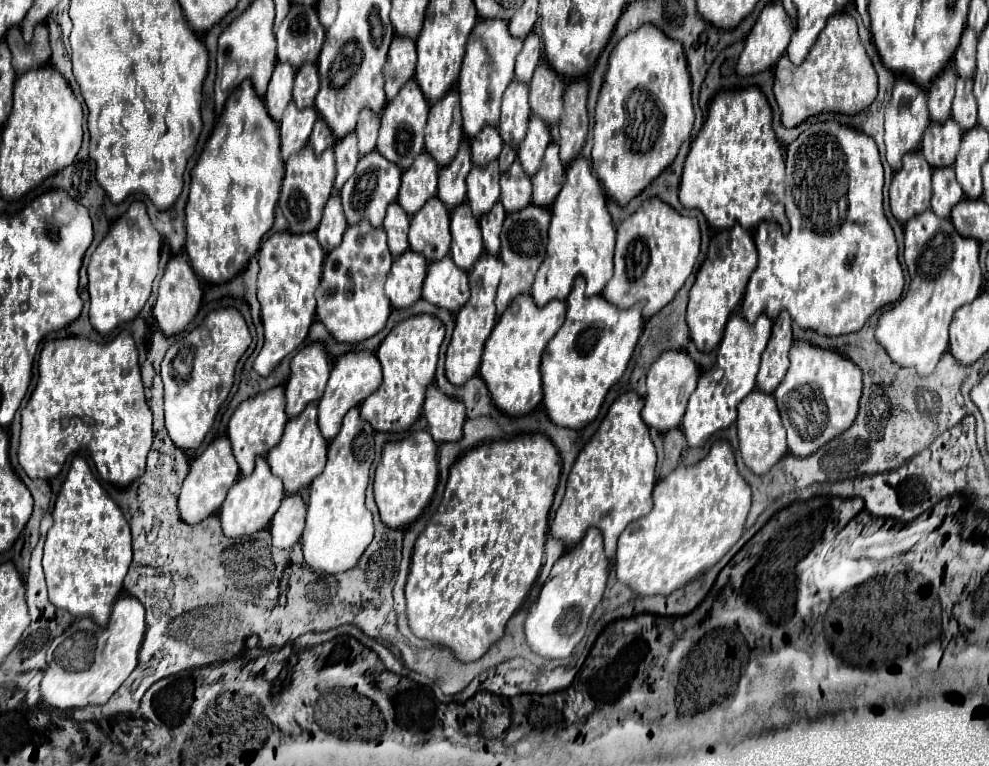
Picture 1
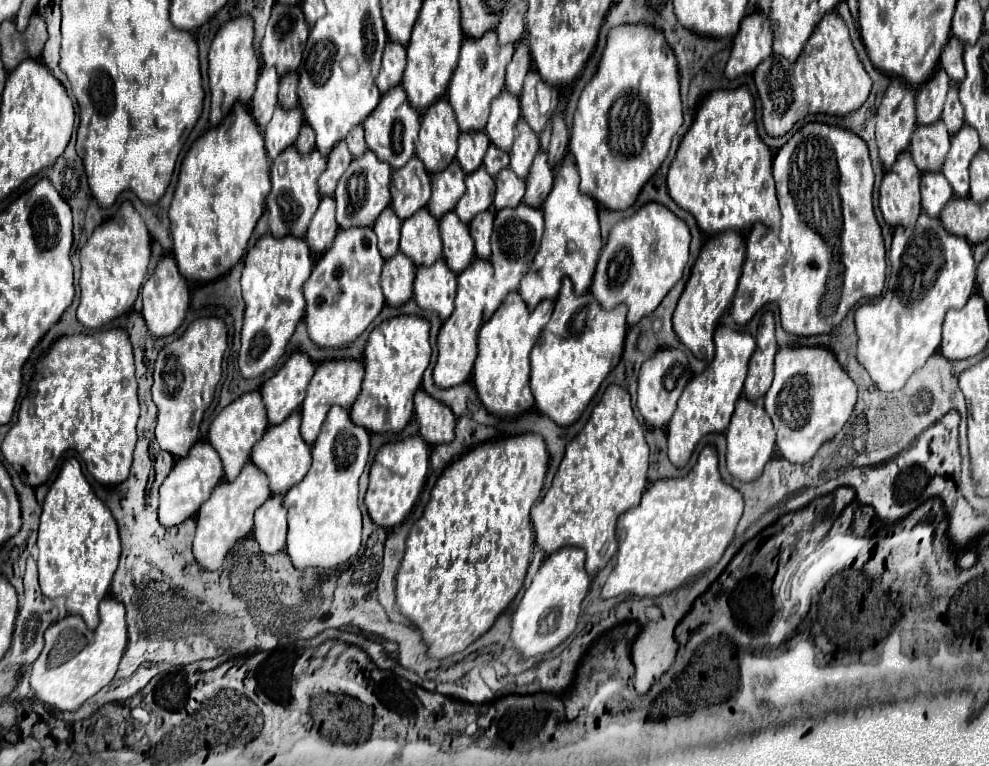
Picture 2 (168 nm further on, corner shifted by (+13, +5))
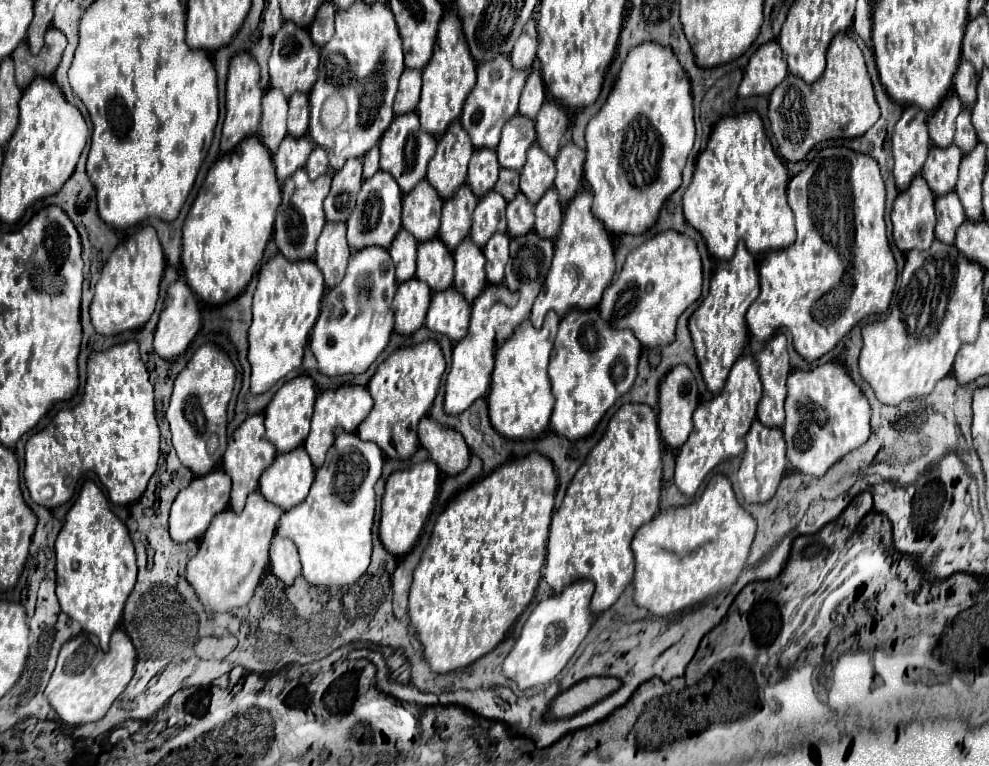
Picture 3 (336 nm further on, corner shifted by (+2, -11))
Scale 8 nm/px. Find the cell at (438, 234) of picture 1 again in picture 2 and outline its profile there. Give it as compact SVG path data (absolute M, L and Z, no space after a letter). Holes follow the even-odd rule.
M420 208L414 216L402 222L400 250L414 260L416 266L430 266L442 258L438 220L426 208Z

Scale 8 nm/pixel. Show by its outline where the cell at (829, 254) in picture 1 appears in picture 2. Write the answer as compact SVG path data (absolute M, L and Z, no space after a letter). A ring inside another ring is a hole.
M808 122L776 152L772 170L782 220L774 230L754 224L732 318L746 326L764 304L776 304L788 334L824 334L836 328L860 298L880 296L886 282L884 240L872 206L874 174L868 146L850 130ZM832 150L840 172L838 202L832 190Z

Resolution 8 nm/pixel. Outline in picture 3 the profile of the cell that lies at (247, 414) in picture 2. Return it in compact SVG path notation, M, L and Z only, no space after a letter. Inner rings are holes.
M253 414L249 416L229 438L227 442L227 450L223 454L223 468L229 474L231 482L233 482L233 490L231 490L231 508L235 512L241 512L241 508L245 506L245 498L249 496L249 492L253 492L259 484L259 476L261 472L271 466L271 462L275 460L275 446L263 438L265 436L265 426L263 426L263 414Z

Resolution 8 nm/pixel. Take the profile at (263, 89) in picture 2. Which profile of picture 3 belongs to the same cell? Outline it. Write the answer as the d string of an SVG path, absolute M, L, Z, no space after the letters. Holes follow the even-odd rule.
M271 88L263 98L263 118L259 128L261 142L271 152L275 152L279 142L287 136L285 120L287 120L287 98L279 88Z

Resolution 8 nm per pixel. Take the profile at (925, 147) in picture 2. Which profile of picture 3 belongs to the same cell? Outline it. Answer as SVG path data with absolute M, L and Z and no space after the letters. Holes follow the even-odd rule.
M955 144L947 146L947 148L933 146L929 150L927 162L923 166L923 178L927 180L927 184L935 196L941 196L955 188L961 156L963 154Z

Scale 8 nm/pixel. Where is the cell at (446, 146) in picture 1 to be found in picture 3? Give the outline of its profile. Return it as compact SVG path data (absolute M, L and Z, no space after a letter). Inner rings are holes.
M455 120L437 142L437 152L427 168L427 180L443 200L453 196L467 180L467 166L473 156L469 134Z

